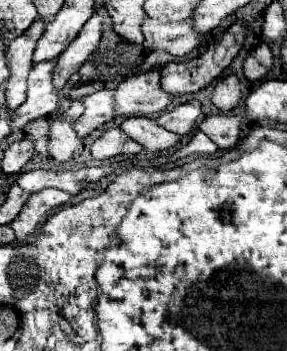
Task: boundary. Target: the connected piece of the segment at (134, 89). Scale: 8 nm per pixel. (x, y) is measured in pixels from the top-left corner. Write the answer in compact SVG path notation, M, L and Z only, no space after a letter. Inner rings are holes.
M160 69L132 75L116 87L116 113L130 115L150 115L164 111L172 103L172 93L166 93L160 85Z

